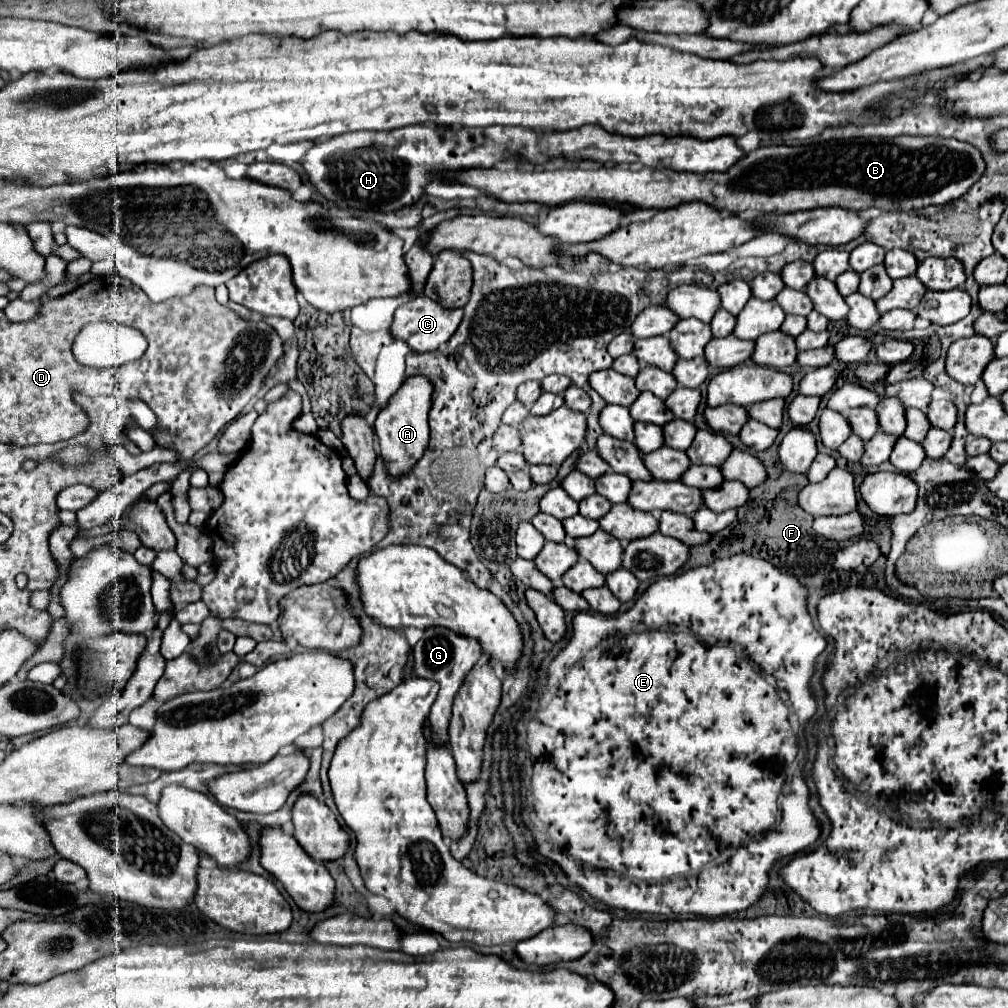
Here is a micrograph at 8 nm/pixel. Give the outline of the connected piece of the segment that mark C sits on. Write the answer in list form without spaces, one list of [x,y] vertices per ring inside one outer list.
[[[418,296],[418,298],[408,300],[402,306],[398,306],[398,310],[394,312],[392,326],[390,326],[390,334],[392,334],[392,338],[406,342],[412,352],[422,354],[422,352],[438,350],[444,342],[448,342],[450,336],[456,332],[460,320],[462,320],[462,310],[446,310],[438,302],[434,302],[426,296]]]

